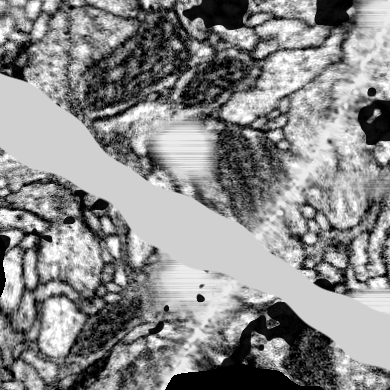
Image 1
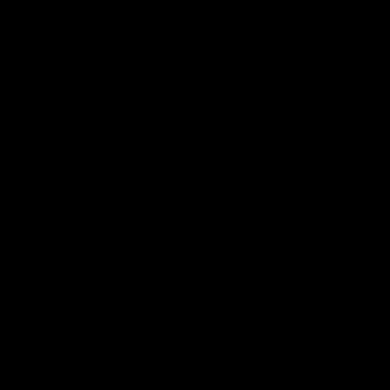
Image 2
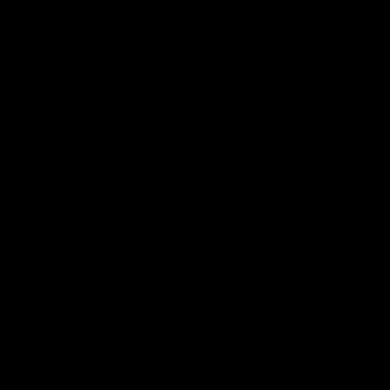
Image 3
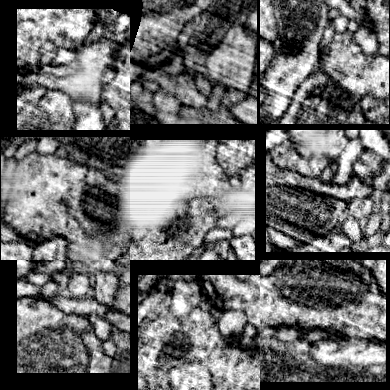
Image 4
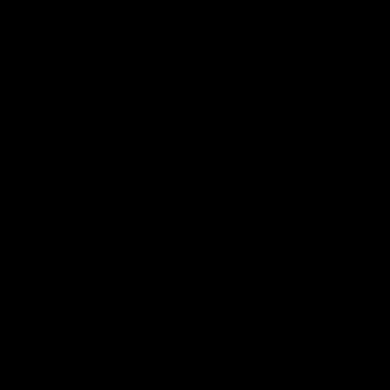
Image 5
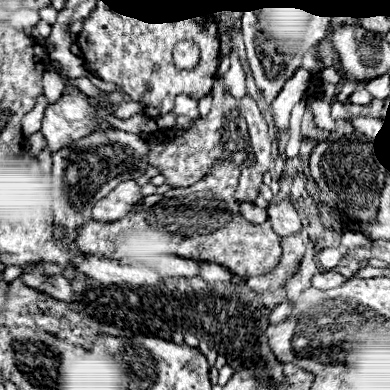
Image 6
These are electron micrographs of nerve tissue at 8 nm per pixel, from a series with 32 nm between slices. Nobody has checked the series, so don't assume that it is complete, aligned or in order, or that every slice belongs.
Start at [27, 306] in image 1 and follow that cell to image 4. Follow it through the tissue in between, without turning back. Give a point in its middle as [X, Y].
[232, 97]

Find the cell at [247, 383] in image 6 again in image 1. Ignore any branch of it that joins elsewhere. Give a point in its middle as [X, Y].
[59, 324]

